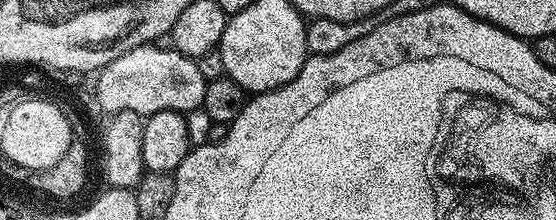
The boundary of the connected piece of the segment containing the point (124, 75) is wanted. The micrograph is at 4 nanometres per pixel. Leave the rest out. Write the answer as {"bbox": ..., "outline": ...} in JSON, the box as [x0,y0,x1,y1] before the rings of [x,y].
{"bbox":[94,45,206,113],"outline":[[[164,45],[130,49],[130,53],[110,61],[99,72],[94,87],[156,87],[168,91],[168,97],[174,97],[174,105],[178,112],[187,113],[203,107],[206,83],[202,73],[198,73],[196,60],[175,49],[160,46]]]}

